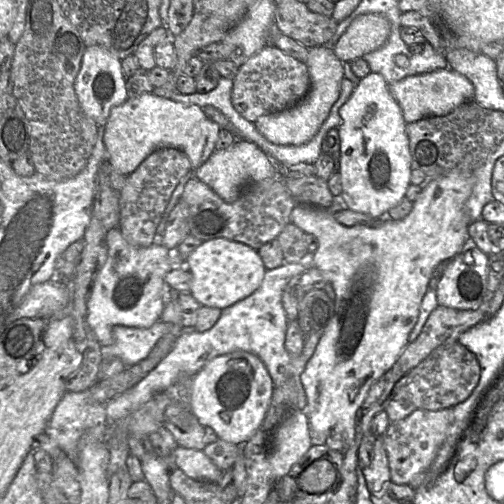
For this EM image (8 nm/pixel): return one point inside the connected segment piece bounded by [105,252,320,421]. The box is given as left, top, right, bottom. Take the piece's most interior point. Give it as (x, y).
(257, 324)

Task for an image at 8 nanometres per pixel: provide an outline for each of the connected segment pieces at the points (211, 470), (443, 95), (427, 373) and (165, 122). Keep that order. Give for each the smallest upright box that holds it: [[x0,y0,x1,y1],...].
[[172,445,223,483],[389,67,474,123],[405,340,481,410],[104,93,220,176]]

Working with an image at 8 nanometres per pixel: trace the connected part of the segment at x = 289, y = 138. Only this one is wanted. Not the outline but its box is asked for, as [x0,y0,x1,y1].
[254,45,345,145]

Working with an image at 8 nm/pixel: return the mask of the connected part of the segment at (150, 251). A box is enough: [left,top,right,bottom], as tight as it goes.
[87,227,173,347]

